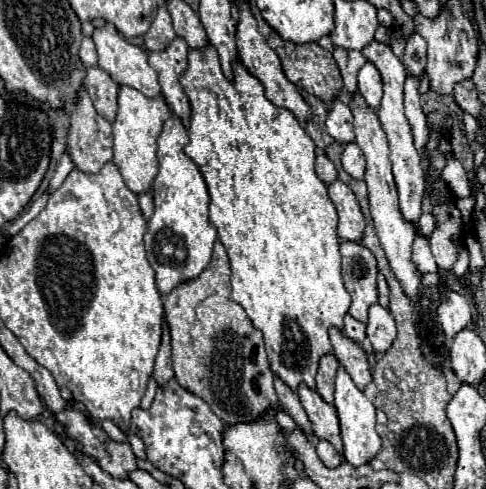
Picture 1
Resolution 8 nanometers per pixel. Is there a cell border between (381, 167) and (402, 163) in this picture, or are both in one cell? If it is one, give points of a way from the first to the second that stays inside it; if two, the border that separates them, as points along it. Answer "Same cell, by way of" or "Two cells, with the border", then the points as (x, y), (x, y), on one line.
Two cells, with the border (377, 113), (381, 126), (387, 135), (392, 173), (397, 185), (399, 208), (405, 219)

